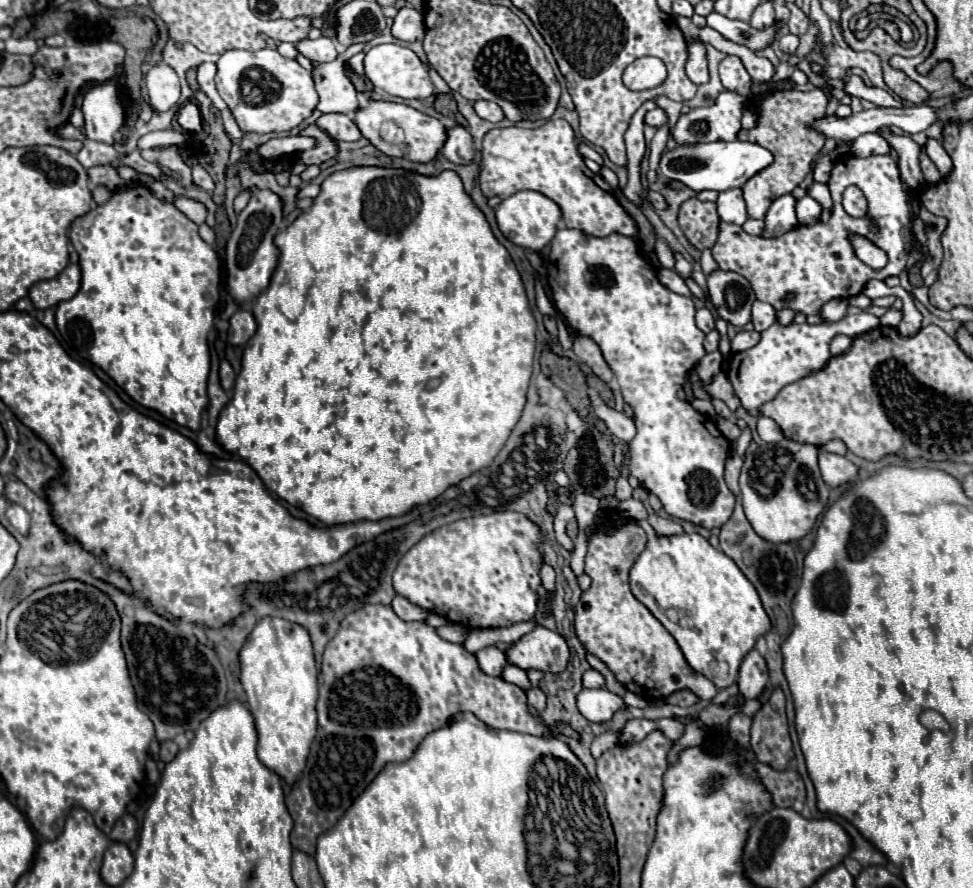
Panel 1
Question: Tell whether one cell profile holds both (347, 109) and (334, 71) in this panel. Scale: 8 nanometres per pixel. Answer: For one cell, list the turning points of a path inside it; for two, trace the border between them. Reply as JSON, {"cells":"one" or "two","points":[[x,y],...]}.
{"cells":"one","points":[[336,90]]}

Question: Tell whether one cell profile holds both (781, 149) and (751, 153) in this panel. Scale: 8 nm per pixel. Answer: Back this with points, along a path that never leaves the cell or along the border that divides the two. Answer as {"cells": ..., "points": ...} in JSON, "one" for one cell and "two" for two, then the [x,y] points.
{"cells":"two","points":[[738,140],[757,143],[771,151],[772,155],[774,155],[772,165],[764,169],[764,171],[760,171],[755,177],[752,177],[743,188]]}

